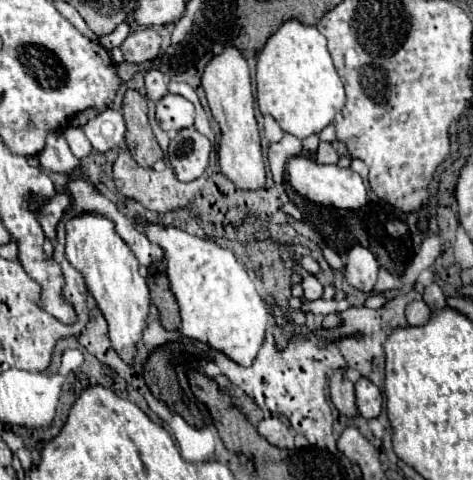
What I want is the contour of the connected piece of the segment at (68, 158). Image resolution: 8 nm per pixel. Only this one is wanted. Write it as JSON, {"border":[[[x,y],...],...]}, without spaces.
{"border":[[[55,131],[55,133],[47,135],[43,153],[39,153],[39,163],[41,163],[41,167],[45,167],[49,171],[73,175],[73,173],[77,173],[79,159],[71,153],[71,149],[63,137],[63,131]]]}

